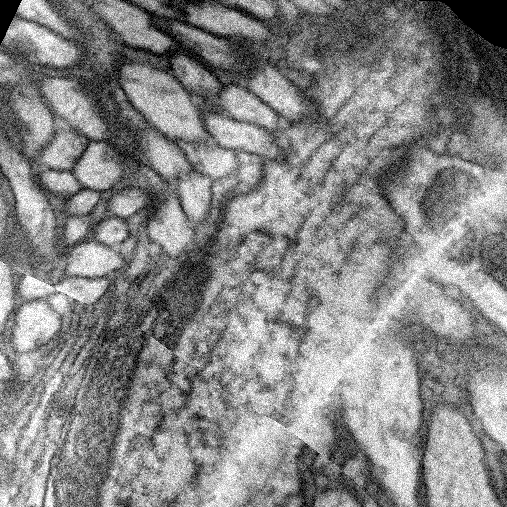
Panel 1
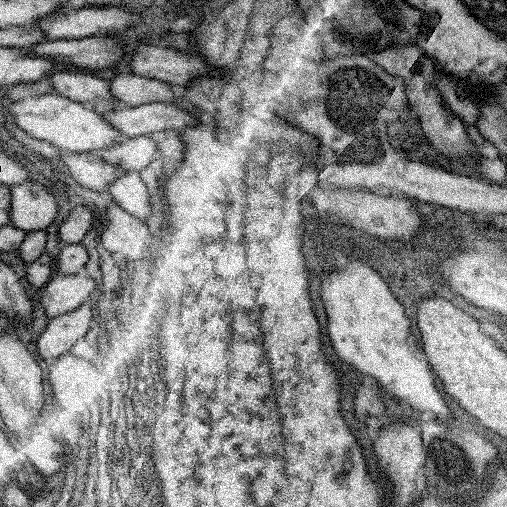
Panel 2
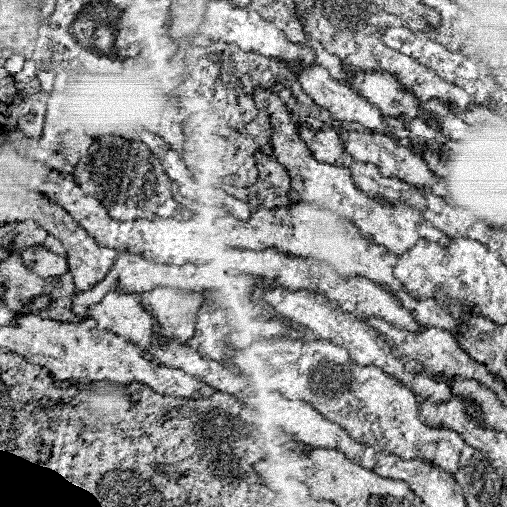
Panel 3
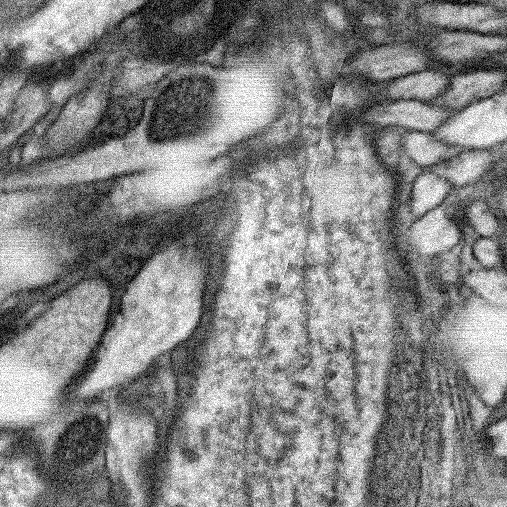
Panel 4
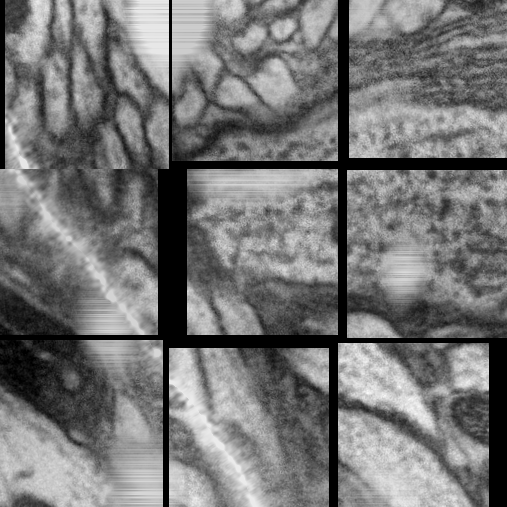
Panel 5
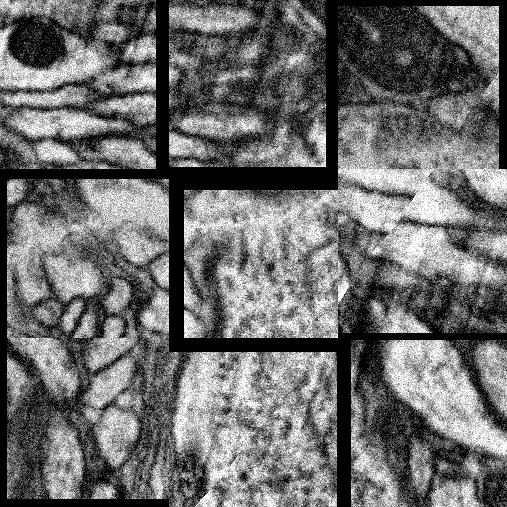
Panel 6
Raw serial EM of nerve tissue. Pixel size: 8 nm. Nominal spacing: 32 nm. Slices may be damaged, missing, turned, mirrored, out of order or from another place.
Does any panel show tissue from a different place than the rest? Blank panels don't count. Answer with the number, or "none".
3

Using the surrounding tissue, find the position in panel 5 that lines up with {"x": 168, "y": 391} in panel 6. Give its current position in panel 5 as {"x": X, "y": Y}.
{"x": 378, "y": 68}

